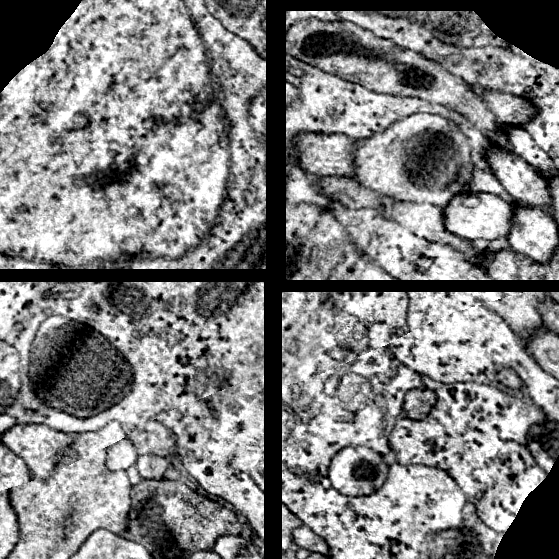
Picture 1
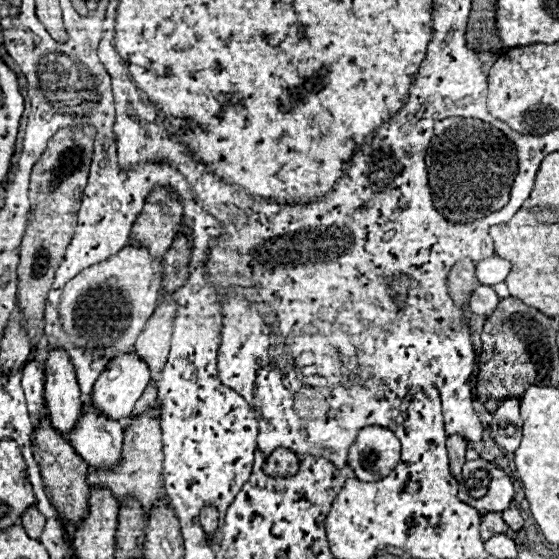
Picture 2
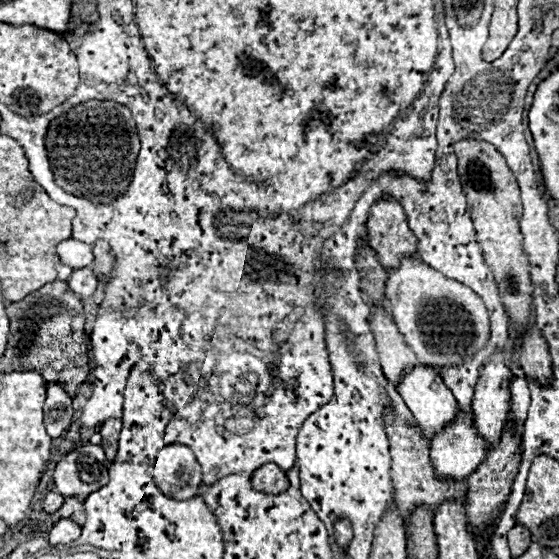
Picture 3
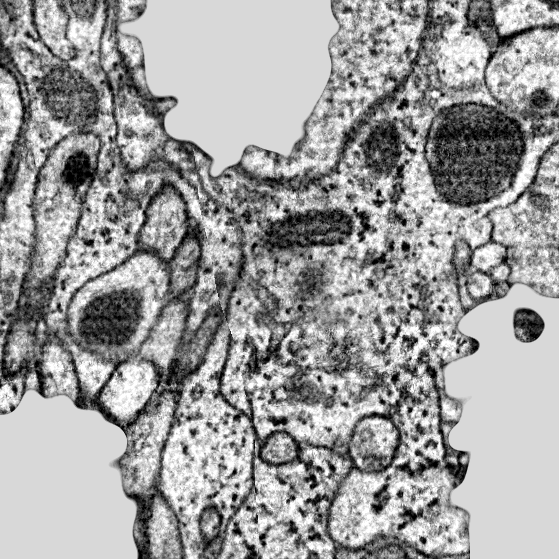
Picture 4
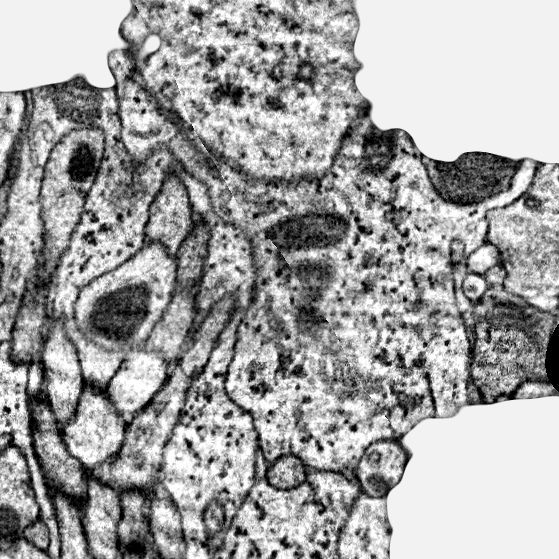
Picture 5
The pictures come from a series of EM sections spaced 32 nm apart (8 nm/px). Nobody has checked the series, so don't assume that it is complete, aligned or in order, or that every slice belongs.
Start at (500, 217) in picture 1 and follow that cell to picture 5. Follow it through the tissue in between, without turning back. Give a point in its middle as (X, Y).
(140, 376)

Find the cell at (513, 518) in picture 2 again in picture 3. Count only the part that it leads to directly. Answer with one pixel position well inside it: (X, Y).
(52, 502)

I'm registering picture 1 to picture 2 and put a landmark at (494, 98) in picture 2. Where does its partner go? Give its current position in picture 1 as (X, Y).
(2, 349)

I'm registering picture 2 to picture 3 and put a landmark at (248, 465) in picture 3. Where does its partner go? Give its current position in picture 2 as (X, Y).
(303, 448)

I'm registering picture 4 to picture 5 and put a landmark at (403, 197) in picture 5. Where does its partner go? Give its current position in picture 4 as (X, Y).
(407, 194)

